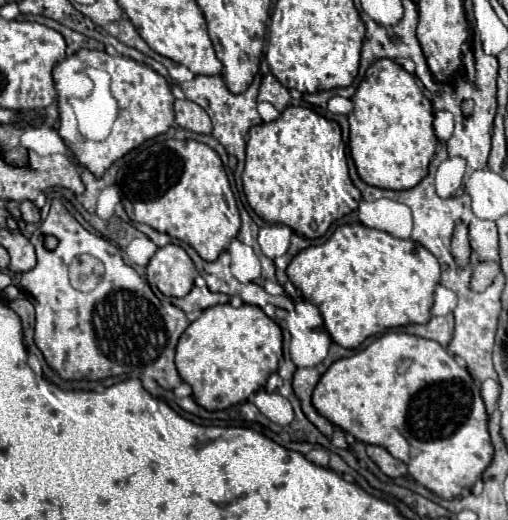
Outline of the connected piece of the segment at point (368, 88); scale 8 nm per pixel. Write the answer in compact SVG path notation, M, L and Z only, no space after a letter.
M388 58L376 60L366 70L366 76L360 82L356 94L352 96L352 102L354 102L354 110L348 115L350 128L348 147L360 178L370 186L388 188L388 190L406 190L416 186L428 174L428 162L434 156L436 150L434 142L438 144L438 140L434 138L434 128L432 128L432 120L434 120L432 104L422 96L422 90L418 88L414 76L408 74L394 60Z

